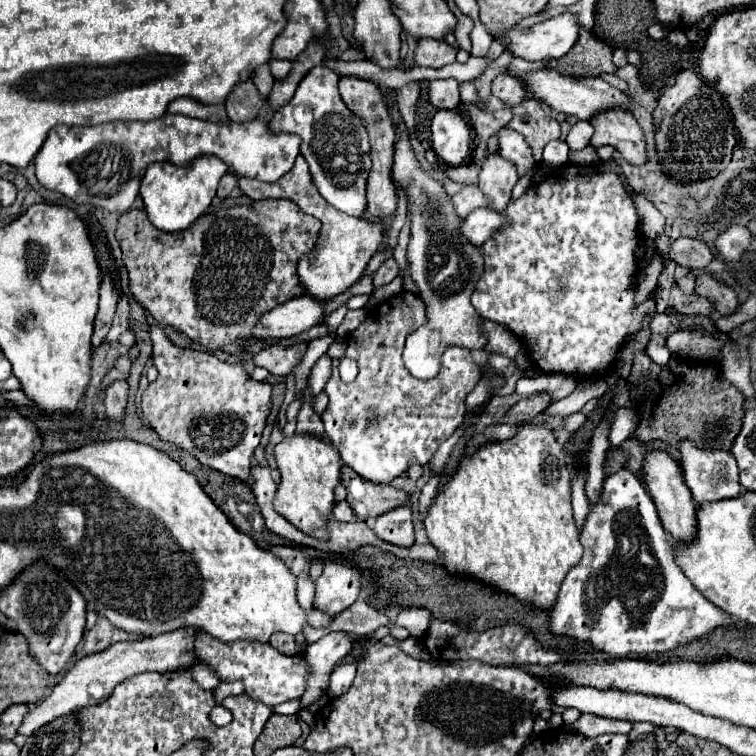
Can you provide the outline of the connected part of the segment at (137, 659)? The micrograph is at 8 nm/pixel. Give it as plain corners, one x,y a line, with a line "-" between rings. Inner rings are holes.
180,628
178,632
168,632
166,636
152,636
150,640
142,638
136,642
118,642
106,648
104,652
96,652
94,656
80,658
64,674
64,678
52,688
50,696
26,714
18,734
30,736
34,730
38,730
44,724
50,724
52,720
60,716
76,712
84,706
100,704
112,694
116,684
120,684
122,680
130,676
136,676
142,672
168,672
168,670
172,672
180,668
190,668
194,664
194,640
198,632
200,628

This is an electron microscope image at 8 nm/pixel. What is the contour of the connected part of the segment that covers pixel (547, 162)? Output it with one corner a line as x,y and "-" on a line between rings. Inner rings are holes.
552,140
542,154
542,166
562,166
568,162
568,144
564,140

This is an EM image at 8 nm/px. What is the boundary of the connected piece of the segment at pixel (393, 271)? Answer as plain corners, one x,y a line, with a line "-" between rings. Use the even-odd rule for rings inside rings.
386,258
384,262
382,262
382,266
376,270
376,274
374,274
374,286
378,288
378,286
384,286
384,284
388,284
390,280
394,280
396,276
400,274
400,268
398,268
398,264
396,264
396,260
394,258

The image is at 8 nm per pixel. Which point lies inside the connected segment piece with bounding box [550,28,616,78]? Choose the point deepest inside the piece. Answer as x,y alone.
590,57

